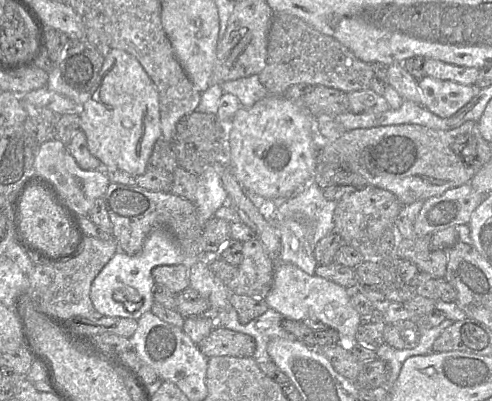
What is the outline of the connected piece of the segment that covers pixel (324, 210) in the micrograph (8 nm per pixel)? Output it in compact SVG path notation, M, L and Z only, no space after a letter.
M316 182L309 184L301 193L284 199L256 199L258 208L267 221L278 231L281 241L279 260L291 263L309 275L315 275L318 265L314 250L317 243L334 231L334 211L338 201L327 200L323 189Z

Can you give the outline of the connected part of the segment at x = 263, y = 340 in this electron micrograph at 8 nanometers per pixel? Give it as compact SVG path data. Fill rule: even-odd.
M229 304L224 328L247 334L255 340L256 349L252 357L257 364L259 364L271 361L267 352L267 345L272 339L295 339L292 334L283 329L282 321L284 319L285 318L279 312L269 308L261 316L246 324L241 324L237 312L231 304Z

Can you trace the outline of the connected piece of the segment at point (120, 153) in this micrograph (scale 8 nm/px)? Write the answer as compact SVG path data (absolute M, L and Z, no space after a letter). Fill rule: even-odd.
M120 49L109 51L95 85L83 98L79 116L88 149L101 162L103 170L122 170L132 176L145 173L153 147L162 137L159 94L134 56Z

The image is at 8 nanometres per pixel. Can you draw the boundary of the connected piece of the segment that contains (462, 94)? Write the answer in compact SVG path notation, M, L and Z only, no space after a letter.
M425 75L418 80L421 105L441 118L448 118L476 95L475 85L439 80Z

